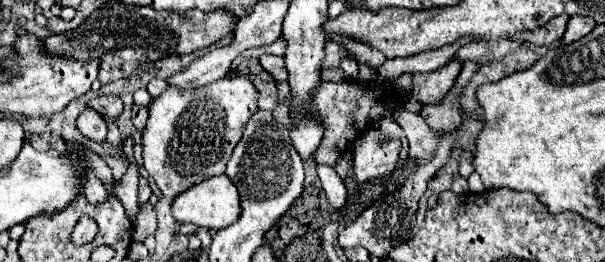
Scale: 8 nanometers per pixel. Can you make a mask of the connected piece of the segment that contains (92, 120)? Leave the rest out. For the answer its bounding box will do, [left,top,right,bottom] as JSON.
[77,107,107,141]

